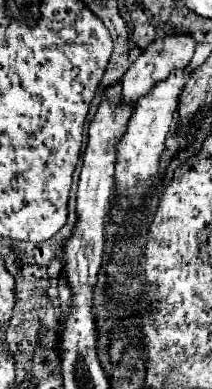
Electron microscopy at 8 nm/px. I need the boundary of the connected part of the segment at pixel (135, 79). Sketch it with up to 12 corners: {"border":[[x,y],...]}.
{"border":[[169,33],[153,41],[121,81],[135,107],[157,83],[189,65],[195,41]]}

